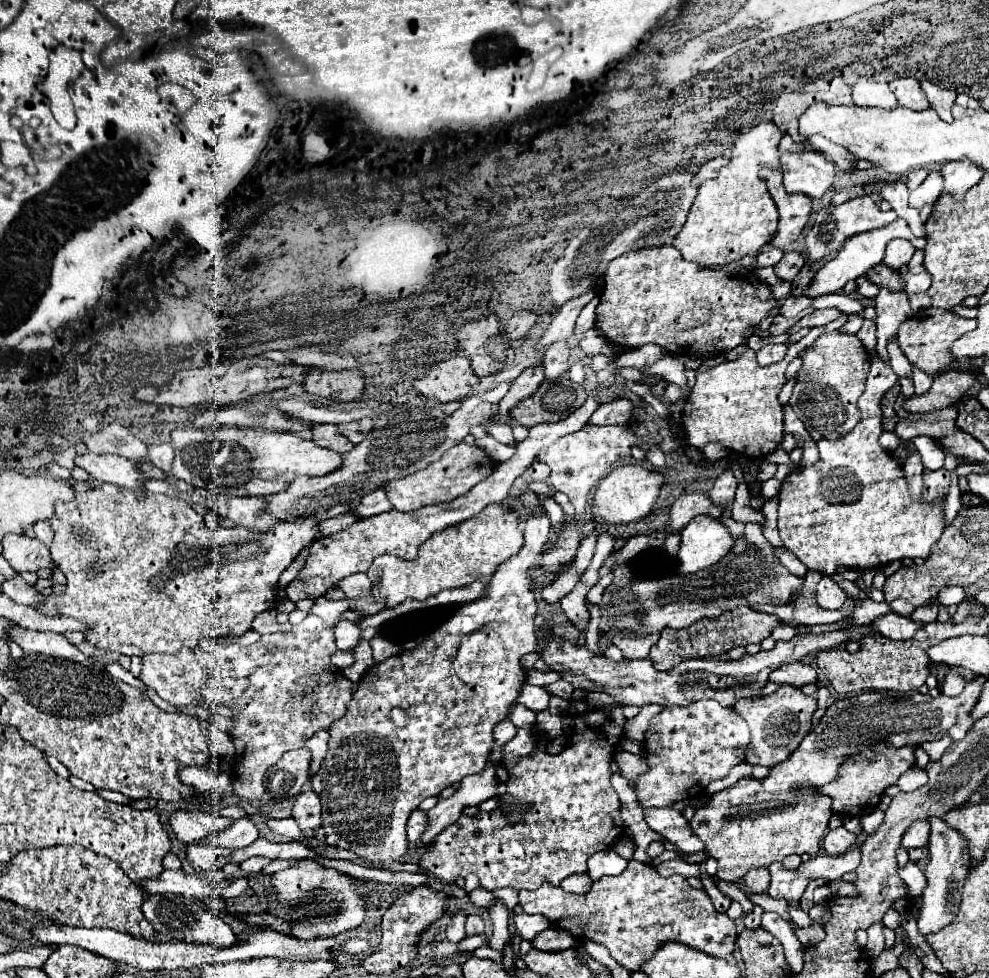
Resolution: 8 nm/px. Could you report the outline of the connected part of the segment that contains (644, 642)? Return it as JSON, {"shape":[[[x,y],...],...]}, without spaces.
{"shape":[[[660,632],[650,636],[628,636],[620,633],[611,636],[610,640],[624,652],[626,658],[646,658],[648,650],[654,646],[654,642],[658,642],[658,638]]]}

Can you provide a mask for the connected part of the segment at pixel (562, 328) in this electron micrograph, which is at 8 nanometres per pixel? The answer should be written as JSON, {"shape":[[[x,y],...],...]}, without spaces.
{"shape":[[[590,288],[588,292],[576,296],[576,298],[570,298],[566,304],[560,306],[560,310],[556,312],[554,320],[550,322],[550,326],[546,328],[538,348],[548,348],[550,344],[558,342],[558,340],[568,340],[572,334],[574,334],[574,326],[576,326],[576,318],[580,314],[580,310],[596,296],[596,290]]]}

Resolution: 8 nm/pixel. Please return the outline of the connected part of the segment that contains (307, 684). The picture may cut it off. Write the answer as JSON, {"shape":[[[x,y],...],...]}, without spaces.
{"shape":[[[310,614],[298,626],[292,626],[288,632],[266,634],[250,646],[230,644],[214,654],[202,652],[200,648],[182,648],[176,654],[146,654],[142,668],[142,682],[158,692],[158,696],[174,706],[180,704],[200,704],[206,702],[212,706],[228,706],[234,714],[232,742],[236,746],[232,786],[238,798],[258,800],[264,794],[264,772],[274,766],[284,752],[302,748],[306,738],[318,730],[328,730],[330,724],[346,714],[346,706],[352,698],[352,682],[342,676],[342,670],[330,662],[330,654],[336,650],[334,630],[326,626],[322,618]]]}

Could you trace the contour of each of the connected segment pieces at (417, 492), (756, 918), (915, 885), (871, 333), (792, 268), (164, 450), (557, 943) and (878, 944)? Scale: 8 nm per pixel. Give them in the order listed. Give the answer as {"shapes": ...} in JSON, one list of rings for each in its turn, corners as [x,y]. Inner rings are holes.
{"shapes":[[[[458,444],[450,448],[438,462],[430,464],[426,470],[408,474],[406,478],[398,478],[394,482],[382,482],[382,488],[386,490],[386,496],[390,498],[392,506],[400,512],[410,512],[418,510],[428,504],[442,504],[450,502],[462,494],[466,494],[470,488],[474,488],[478,482],[486,480],[494,470],[492,458],[480,450],[478,446],[468,446],[468,444]]],[[[755,905],[751,912],[746,914],[744,924],[745,927],[749,929],[757,929],[761,926],[761,917],[764,913],[764,910],[758,906]]],[[[909,860],[904,867],[898,868],[898,874],[901,880],[908,886],[910,894],[922,894],[924,886],[926,886],[926,878],[924,872],[918,868],[917,864]]],[[[864,320],[862,328],[858,330],[856,336],[858,336],[858,340],[864,342],[866,350],[870,350],[870,354],[872,354],[874,352],[874,342],[876,342],[876,324],[870,322],[870,320]]],[[[786,252],[784,258],[774,266],[774,274],[780,280],[792,282],[796,274],[802,270],[802,266],[804,266],[804,256],[800,252]]],[[[152,444],[148,446],[148,458],[154,466],[158,466],[162,472],[170,472],[172,466],[172,458],[174,458],[174,450],[170,444]]],[[[546,928],[544,932],[540,932],[534,940],[532,946],[538,950],[546,950],[546,952],[560,952],[564,948],[574,946],[574,938],[572,934],[566,934],[566,930],[556,930],[556,928]]],[[[874,924],[874,926],[870,926],[866,932],[866,952],[870,959],[878,958],[882,950],[884,950],[884,926],[882,926],[882,924]]]]}

